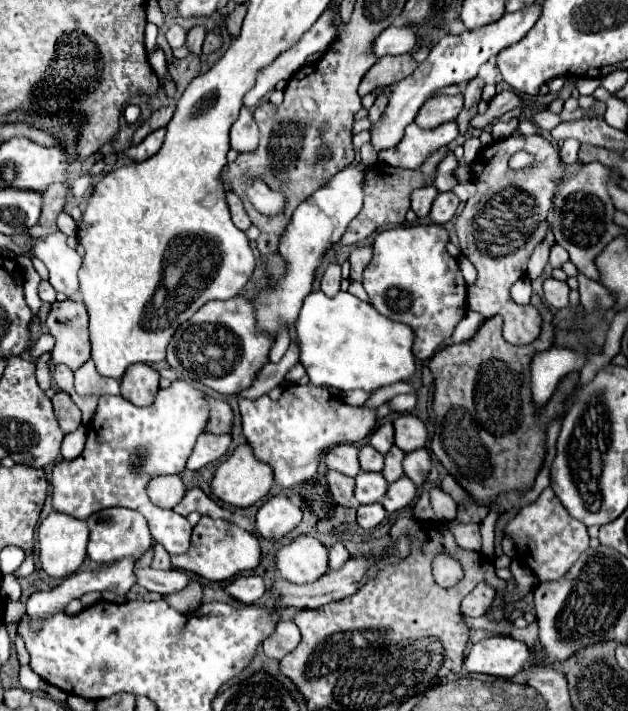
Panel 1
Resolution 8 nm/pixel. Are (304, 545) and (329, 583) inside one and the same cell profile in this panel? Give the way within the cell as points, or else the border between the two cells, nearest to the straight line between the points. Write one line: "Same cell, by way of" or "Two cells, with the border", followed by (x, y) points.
Two cells, with the border (280, 577), (285, 579), (285, 581), (292, 582), (292, 584), (304, 585), (316, 582), (329, 569)

